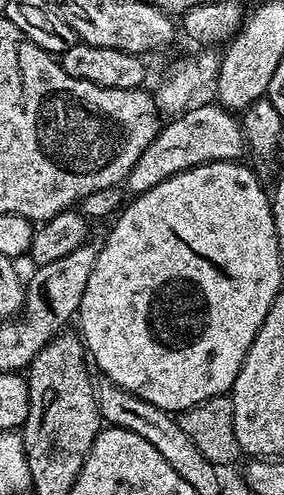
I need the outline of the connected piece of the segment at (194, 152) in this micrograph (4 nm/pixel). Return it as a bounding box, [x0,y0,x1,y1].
[126,103,246,195]

